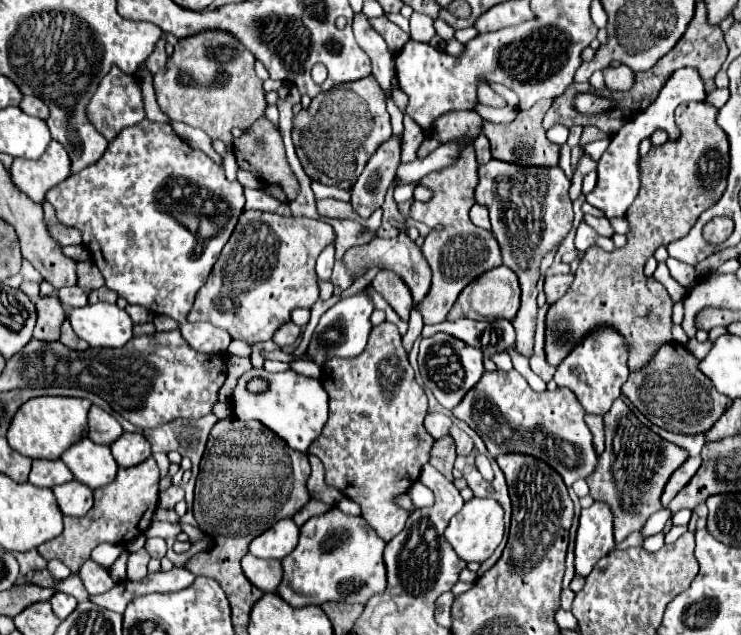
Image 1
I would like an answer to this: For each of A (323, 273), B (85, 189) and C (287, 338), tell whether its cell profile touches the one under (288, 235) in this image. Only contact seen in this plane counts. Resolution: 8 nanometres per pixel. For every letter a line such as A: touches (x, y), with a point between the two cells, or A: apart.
A: touches (318, 257)
B: touches (214, 265)
C: touches (278, 329)

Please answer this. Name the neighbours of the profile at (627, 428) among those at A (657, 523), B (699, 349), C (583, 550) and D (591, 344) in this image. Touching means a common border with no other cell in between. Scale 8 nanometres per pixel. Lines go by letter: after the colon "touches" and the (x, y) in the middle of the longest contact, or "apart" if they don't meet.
A: touches (649, 516)
B: apart
C: touches (612, 518)
D: touches (611, 406)

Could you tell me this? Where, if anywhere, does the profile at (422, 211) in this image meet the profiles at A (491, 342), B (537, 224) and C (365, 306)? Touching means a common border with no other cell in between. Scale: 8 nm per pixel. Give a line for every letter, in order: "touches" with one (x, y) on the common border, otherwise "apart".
A: touches (434, 323)
B: touches (498, 245)
C: apart

